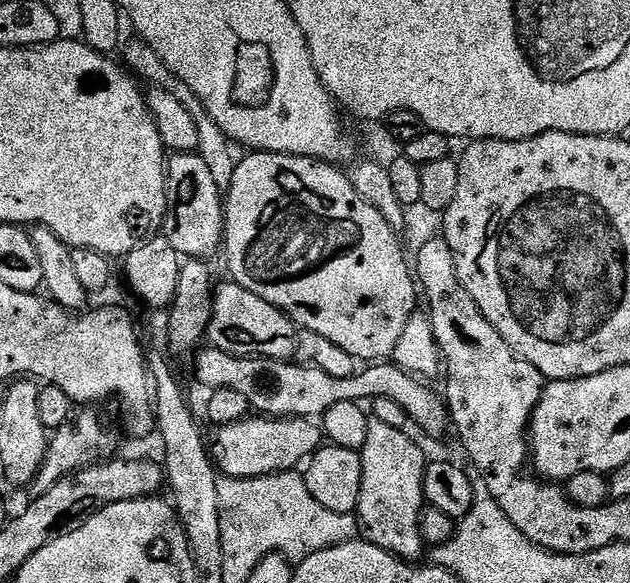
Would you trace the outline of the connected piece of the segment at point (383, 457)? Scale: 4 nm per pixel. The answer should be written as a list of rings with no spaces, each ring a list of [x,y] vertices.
[[[374,420],[369,424],[369,436],[365,436],[365,444],[361,451],[363,456],[363,471],[361,472],[361,496],[359,497],[359,509],[357,511],[357,526],[361,531],[362,537],[366,541],[372,542],[374,546],[379,546],[382,550],[388,550],[389,553],[397,555],[398,558],[402,558],[403,561],[414,563],[416,560],[425,554],[425,543],[421,536],[421,516],[423,515],[423,507],[425,505],[425,499],[423,497],[423,477],[427,471],[427,464],[429,461],[428,455],[423,455],[423,450],[410,438],[410,433],[407,430],[398,430],[397,428],[389,428],[389,424],[381,424]]]

